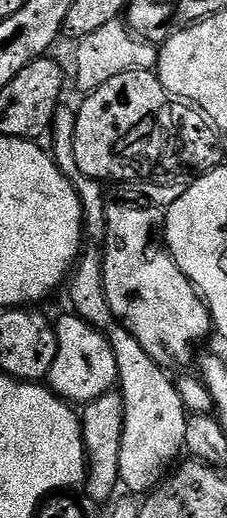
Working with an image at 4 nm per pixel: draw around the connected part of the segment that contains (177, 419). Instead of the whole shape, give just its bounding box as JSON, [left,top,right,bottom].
[48,105,189,496]

